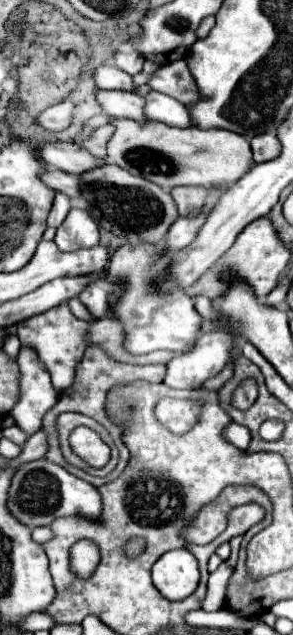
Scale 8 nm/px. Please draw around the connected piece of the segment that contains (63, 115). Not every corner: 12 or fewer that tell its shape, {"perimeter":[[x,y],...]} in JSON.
{"perimeter":[[62,101],[44,109],[36,123],[46,131],[70,125],[74,103]]}

